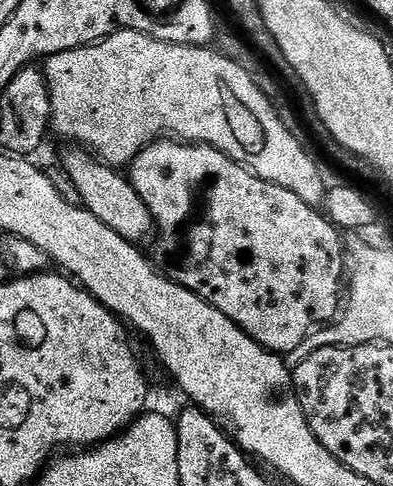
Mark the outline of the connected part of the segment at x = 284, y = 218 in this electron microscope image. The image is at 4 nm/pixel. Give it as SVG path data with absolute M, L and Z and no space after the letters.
M160 138L144 147L132 159L130 179L134 190L138 190L142 202L146 202L150 210L155 229L161 232L160 241L156 244L155 263L168 264L166 269L168 279L198 294L198 298L214 306L214 310L222 310L222 314L226 314L226 318L230 318L230 322L238 325L254 342L258 342L269 352L287 354L293 352L303 342L305 336L313 331L312 311L316 311L318 319L324 320L320 322L332 322L337 319L342 308L342 293L346 288L346 248L344 252L344 244L340 241L342 232L323 211L302 202L302 198L294 194L294 190L286 190L286 186L278 186L274 182L262 179L243 164L231 160L224 152L211 148L208 144L181 142L176 138Z

